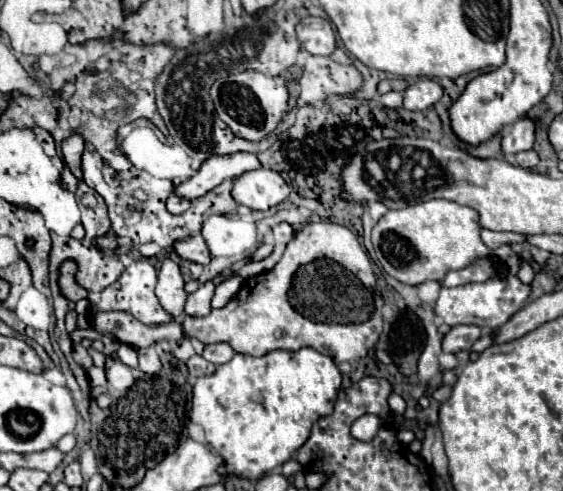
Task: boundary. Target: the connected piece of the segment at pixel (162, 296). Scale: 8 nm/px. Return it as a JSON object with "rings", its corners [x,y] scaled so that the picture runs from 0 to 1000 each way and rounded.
{"rings":[[[293,527],[286,548],[282,548],[282,572],[279,572],[279,605],[286,625],[311,650],[318,650],[329,637],[329,613],[332,613],[332,597],[329,597],[329,572],[321,564],[318,540],[307,536],[304,527]]]}

